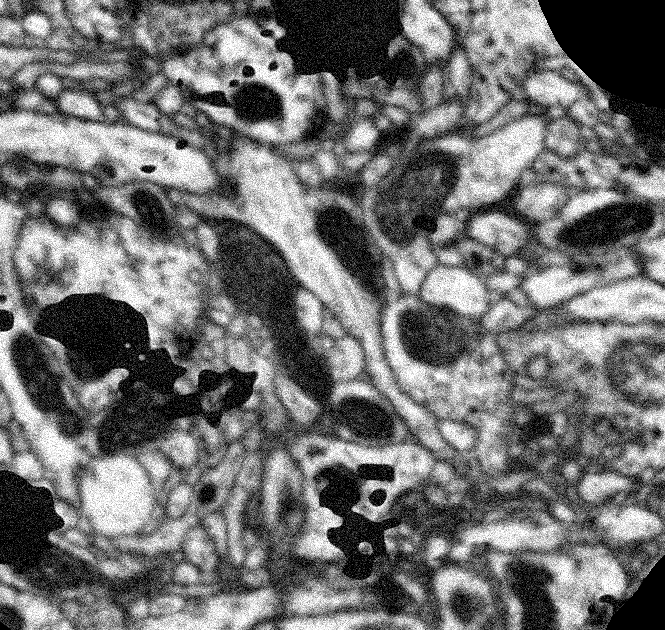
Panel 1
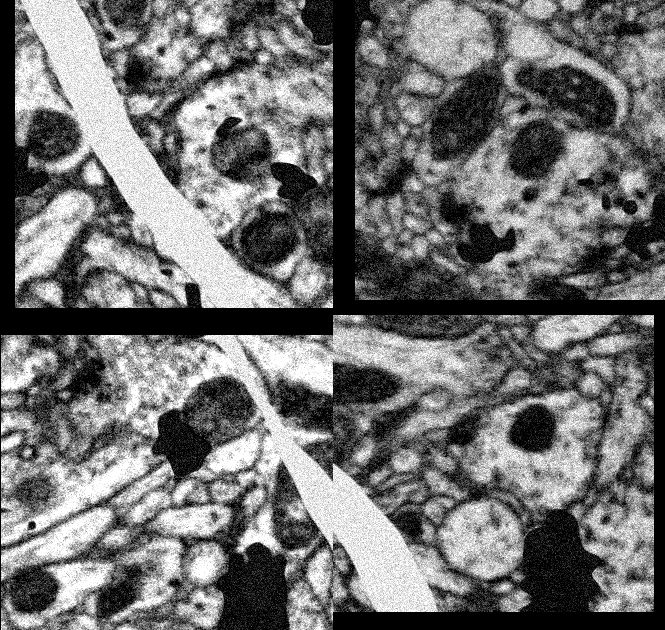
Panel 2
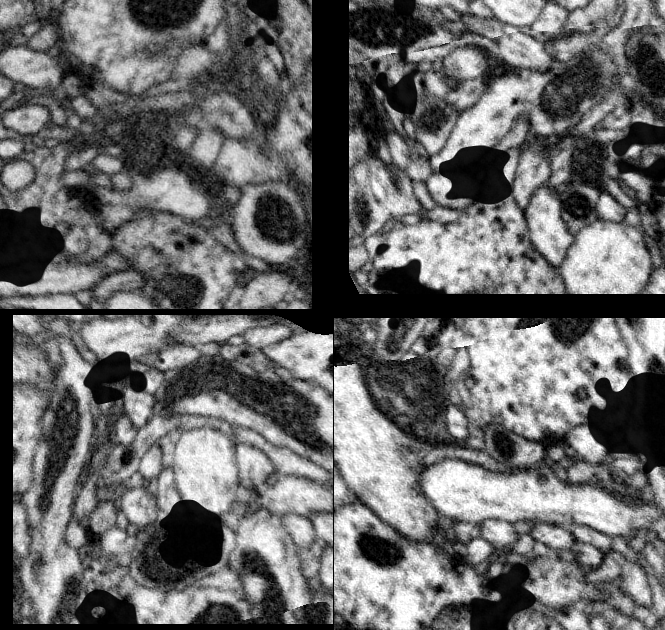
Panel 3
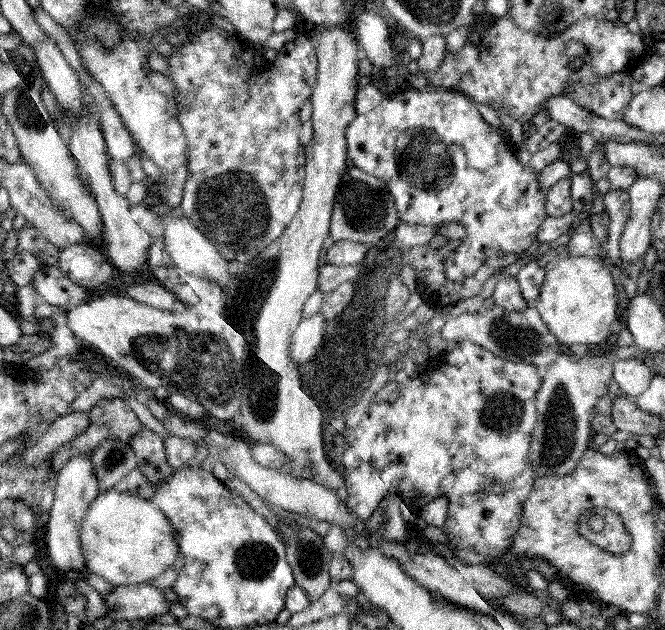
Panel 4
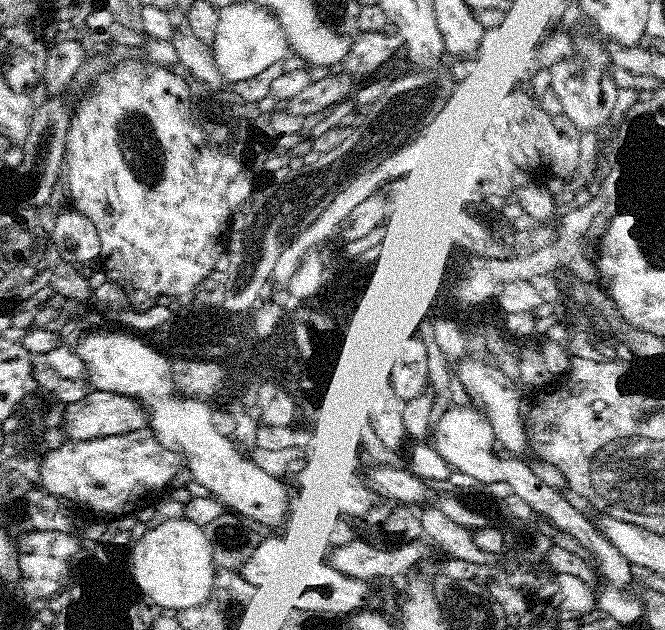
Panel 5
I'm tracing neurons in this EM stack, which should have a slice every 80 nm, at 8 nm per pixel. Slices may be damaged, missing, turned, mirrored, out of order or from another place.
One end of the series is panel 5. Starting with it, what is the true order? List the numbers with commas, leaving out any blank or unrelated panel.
5, 3, 1, 2, 4

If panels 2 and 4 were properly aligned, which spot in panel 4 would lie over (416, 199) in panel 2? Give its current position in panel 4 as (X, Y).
(435, 323)

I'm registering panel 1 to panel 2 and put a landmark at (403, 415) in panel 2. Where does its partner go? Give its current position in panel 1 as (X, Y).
(336, 182)

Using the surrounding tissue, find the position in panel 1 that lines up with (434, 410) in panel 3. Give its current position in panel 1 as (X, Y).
(225, 245)

